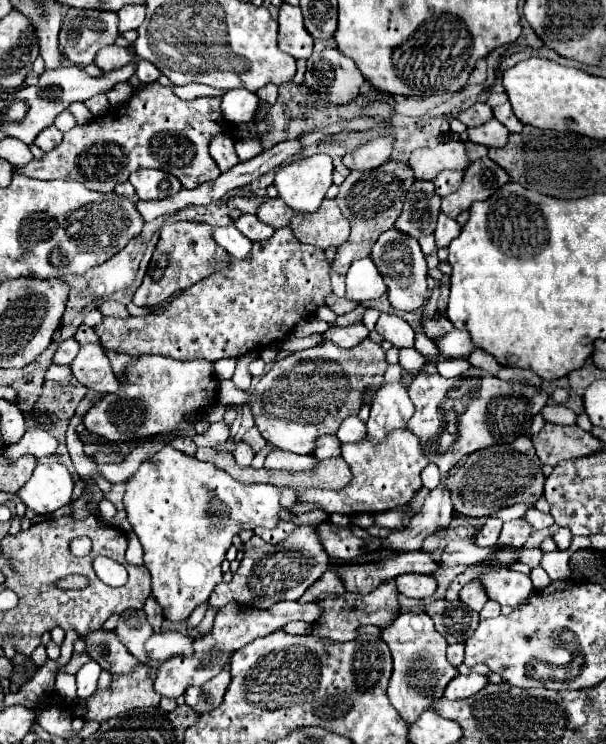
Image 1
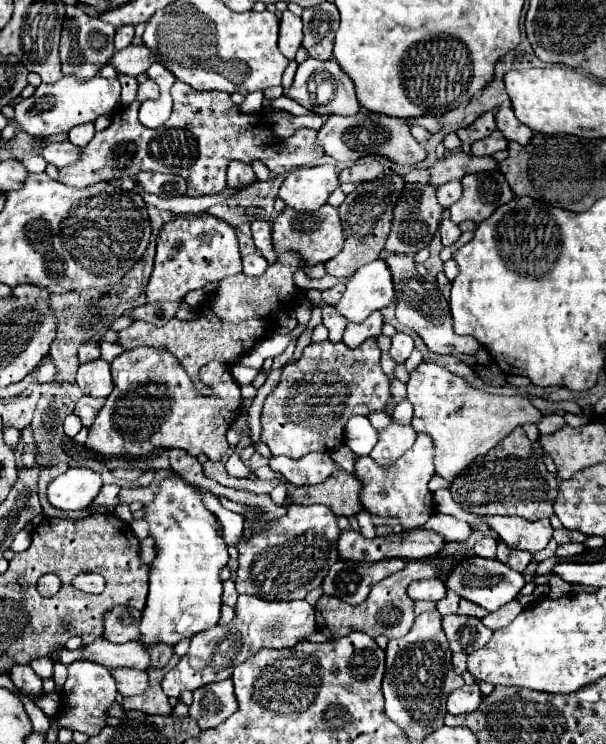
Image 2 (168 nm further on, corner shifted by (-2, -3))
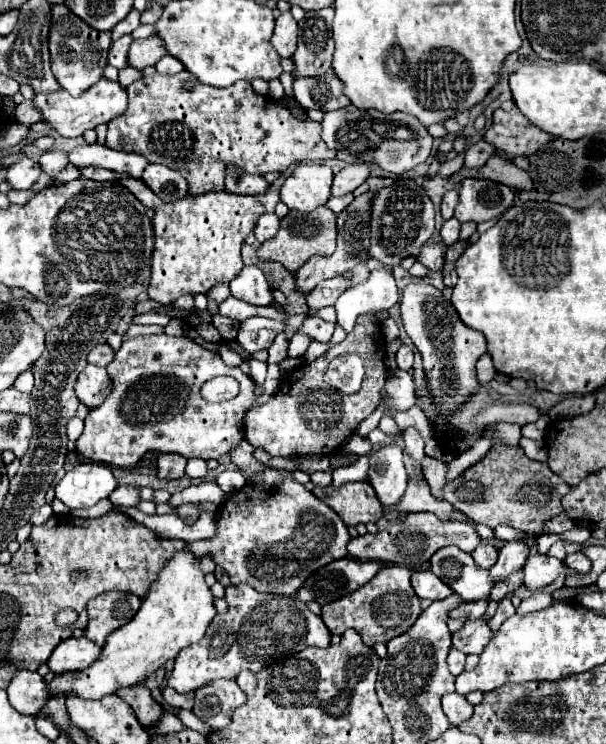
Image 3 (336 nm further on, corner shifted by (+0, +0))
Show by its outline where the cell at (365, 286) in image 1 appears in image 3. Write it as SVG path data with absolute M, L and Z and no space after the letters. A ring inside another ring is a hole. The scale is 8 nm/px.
M373 270L367 282L349 288L343 292L335 304L337 308L337 324L351 332L355 318L367 312L389 310L399 302L399 290L395 278L385 270Z

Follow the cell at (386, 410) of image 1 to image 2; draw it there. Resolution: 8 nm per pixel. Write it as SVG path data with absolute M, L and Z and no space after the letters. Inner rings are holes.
M391 419L385 429L379 429L379 441L371 451L371 457L379 465L391 465L397 457L401 457L417 439L417 433L411 425L401 425Z

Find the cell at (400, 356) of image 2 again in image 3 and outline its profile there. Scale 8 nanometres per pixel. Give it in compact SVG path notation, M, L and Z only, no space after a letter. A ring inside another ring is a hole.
M405 344L397 352L397 366L401 370L411 370L411 366L413 366L413 350L409 346L405 346Z

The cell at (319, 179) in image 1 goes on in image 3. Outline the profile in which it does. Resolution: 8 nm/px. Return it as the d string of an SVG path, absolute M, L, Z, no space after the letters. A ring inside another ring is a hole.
M297 164L295 170L289 174L289 178L281 186L281 202L289 206L289 210L297 212L313 212L317 206L323 206L331 196L331 182L333 172L329 166L323 164Z

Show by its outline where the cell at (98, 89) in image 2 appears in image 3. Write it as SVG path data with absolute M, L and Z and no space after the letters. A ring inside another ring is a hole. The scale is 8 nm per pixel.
M101 78L87 94L75 98L67 94L65 90L59 90L59 94L49 96L35 96L35 106L43 112L43 122L51 124L61 136L65 138L77 138L89 128L97 128L99 124L107 124L113 118L121 116L127 110L127 92L119 86L119 82L111 82L107 78Z

